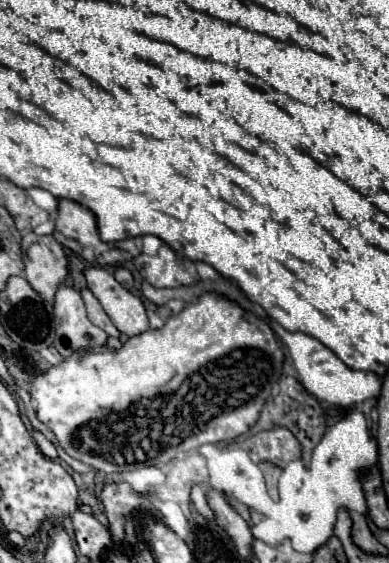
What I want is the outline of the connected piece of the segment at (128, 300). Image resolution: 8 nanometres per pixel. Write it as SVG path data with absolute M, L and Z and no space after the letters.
M87 268L85 278L89 290L101 302L103 310L109 314L111 322L117 326L119 332L125 332L127 336L137 336L149 330L143 302L129 290L125 290L113 278L113 274L103 268Z

